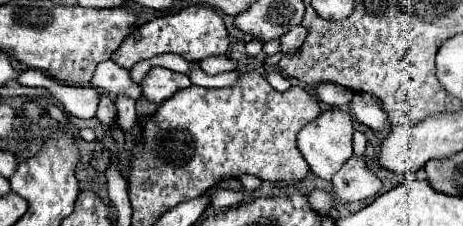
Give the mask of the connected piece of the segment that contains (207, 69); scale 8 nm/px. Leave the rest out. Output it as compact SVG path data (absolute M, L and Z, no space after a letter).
M225 55L211 56L205 58L205 60L201 60L201 68L203 68L203 72L205 72L205 74L231 72L231 70L235 70L235 66L237 66L235 61Z

